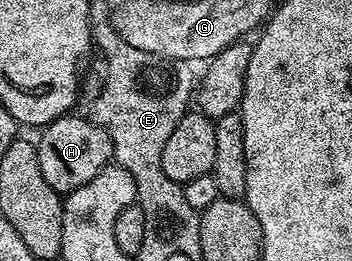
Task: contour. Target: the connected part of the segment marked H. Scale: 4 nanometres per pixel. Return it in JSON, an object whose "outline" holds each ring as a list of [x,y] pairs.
{"outline":[[[71,112],[62,118],[49,122],[36,138],[40,172],[44,172],[44,180],[52,184],[56,193],[63,196],[70,194],[83,184],[88,184],[96,172],[111,165],[114,149],[112,140],[104,128],[100,128],[89,117],[77,118],[77,113]]]}

